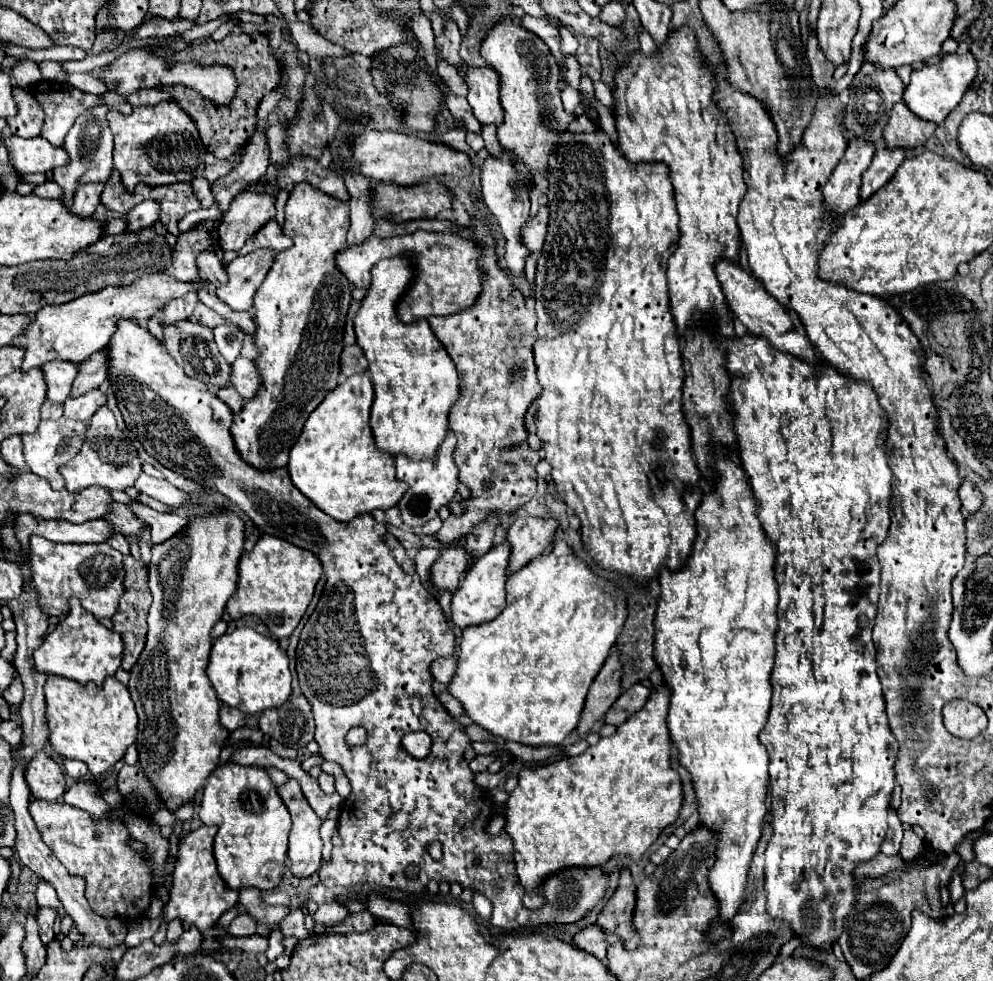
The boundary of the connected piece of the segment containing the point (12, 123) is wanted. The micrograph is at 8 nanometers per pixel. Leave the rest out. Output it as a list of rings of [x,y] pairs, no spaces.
[[[17,87],[13,89],[13,98],[17,103],[18,112],[17,116],[7,120],[11,132],[21,138],[39,136],[45,114],[41,112],[41,106],[37,104],[37,100],[33,100],[33,94],[29,90]]]

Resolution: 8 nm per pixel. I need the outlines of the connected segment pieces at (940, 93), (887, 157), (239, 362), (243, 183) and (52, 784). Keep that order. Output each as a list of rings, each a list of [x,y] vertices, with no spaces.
[[[967,52],[963,56],[959,56],[959,54],[943,56],[939,64],[913,70],[911,82],[905,88],[903,102],[917,118],[941,124],[947,118],[947,114],[961,102],[961,96],[967,92],[967,88],[975,76],[977,76],[977,62],[975,62],[973,54]]]
[[[879,146],[871,166],[861,174],[861,202],[875,194],[881,186],[885,186],[893,178],[903,160],[905,150],[889,150],[885,146]]]
[[[239,356],[231,366],[233,366],[231,386],[235,386],[245,400],[257,396],[257,388],[261,388],[261,376],[257,376],[257,366],[243,356]]]
[[[255,132],[245,146],[243,160],[239,166],[235,166],[227,176],[219,178],[211,184],[211,192],[215,194],[217,206],[221,212],[227,212],[231,200],[243,192],[249,184],[255,184],[269,166],[269,146],[263,132]]]
[[[39,752],[29,762],[29,766],[25,770],[25,780],[31,788],[31,794],[39,800],[55,802],[67,790],[63,770],[47,752]]]

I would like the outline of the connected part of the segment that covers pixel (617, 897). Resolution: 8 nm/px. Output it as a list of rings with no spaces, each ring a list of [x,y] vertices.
[[[629,868],[621,870],[619,888],[613,898],[605,904],[597,926],[601,926],[609,934],[617,934],[627,950],[633,950],[639,944],[639,934],[633,928],[633,910],[637,902],[637,884],[629,872]]]

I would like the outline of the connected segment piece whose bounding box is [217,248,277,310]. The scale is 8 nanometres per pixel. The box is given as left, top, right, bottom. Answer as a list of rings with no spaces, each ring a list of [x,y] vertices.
[[[265,248],[247,256],[237,256],[227,264],[229,282],[217,288],[217,296],[233,310],[251,310],[253,296],[263,284],[277,252]]]

